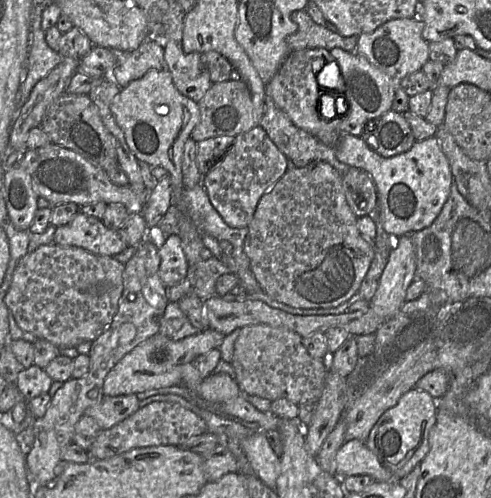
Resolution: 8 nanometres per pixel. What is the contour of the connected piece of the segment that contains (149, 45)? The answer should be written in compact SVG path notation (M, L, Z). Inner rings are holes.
M149 37L132 51L114 50L118 55L118 63L114 67L114 79L121 87L142 77L151 69L166 68L164 48L160 41Z

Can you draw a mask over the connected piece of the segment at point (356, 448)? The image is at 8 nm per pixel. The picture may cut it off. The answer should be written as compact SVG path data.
M354 439L346 441L336 454L336 475L340 478L368 475L375 481L393 482L394 475L387 470L366 442Z

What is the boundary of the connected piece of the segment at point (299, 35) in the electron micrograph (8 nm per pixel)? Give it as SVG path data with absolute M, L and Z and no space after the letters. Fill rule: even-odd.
M306 10L291 13L291 20L298 25L295 33L287 37L290 52L310 48L341 48L348 52L356 52L358 36L342 36L313 21Z

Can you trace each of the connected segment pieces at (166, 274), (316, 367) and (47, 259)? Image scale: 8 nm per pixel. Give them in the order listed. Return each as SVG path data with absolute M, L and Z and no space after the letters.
M174 234L169 236L158 250L160 256L159 277L166 287L177 285L187 275L189 264L181 245L181 239Z
M256 324L242 327L234 343L234 353L231 365L235 372L235 380L242 393L269 399L270 401L286 398L300 404L304 401L321 396L328 371L323 359L312 357L303 343L303 337L282 327L272 327L267 324Z
M41 245L17 264L5 303L24 331L58 348L93 342L112 323L124 289L125 265L75 246Z

